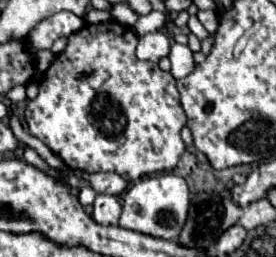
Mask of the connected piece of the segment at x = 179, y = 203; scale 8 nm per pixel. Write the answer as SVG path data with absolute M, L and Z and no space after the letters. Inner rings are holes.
M172 173L148 175L124 191L120 227L162 239L178 239L180 229L184 227L184 221L188 217L188 207L190 207L190 191L188 183L182 177Z

